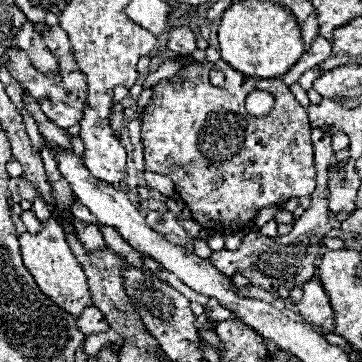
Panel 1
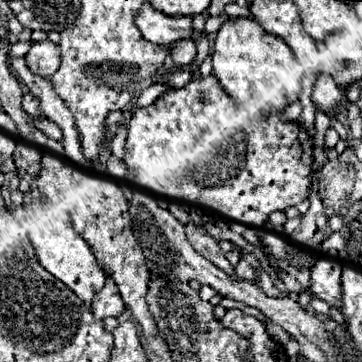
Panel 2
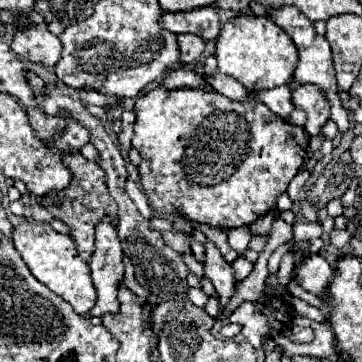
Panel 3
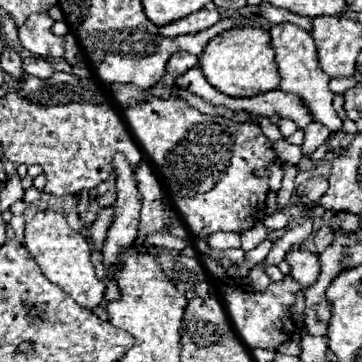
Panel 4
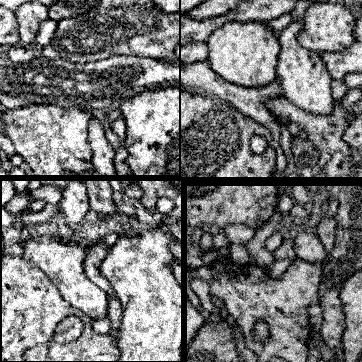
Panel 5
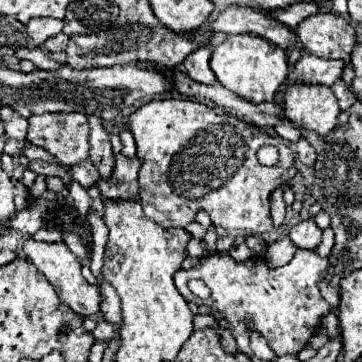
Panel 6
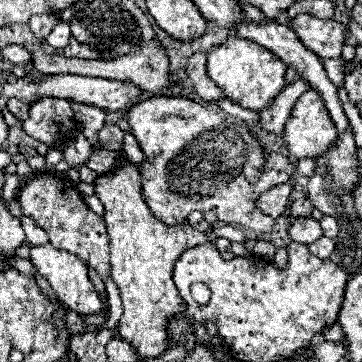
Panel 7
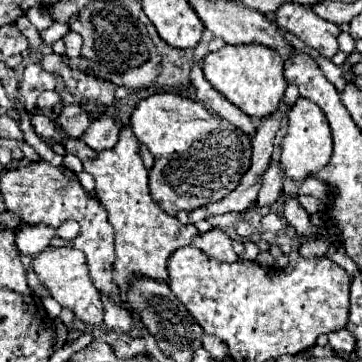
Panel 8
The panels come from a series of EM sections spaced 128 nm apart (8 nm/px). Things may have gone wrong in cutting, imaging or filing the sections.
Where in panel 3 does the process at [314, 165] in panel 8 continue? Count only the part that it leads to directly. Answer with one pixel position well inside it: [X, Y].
[315, 66]

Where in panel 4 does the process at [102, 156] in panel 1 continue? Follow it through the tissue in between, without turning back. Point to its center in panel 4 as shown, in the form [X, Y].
[115, 44]

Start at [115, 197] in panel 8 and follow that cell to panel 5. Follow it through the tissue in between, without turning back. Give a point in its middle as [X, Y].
[157, 317]

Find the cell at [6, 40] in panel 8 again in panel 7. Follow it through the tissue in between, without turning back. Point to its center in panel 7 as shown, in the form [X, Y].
[18, 56]

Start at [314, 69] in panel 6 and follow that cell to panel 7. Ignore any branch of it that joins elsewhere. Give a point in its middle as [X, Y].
[273, 118]

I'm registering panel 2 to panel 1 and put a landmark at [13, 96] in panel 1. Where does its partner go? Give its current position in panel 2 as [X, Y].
[4, 112]

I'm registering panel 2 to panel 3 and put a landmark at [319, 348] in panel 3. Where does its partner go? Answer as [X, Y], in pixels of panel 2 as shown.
[327, 334]

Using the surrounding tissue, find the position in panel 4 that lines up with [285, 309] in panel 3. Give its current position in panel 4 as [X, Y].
[274, 314]

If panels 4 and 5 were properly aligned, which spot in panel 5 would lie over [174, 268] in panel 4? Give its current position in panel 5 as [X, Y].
[168, 277]

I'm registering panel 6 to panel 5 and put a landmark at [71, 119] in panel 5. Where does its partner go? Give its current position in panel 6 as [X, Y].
[78, 130]

